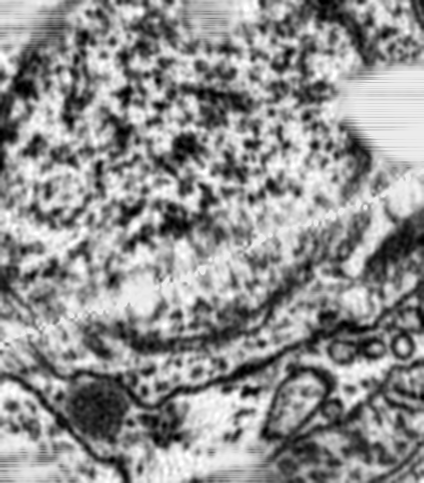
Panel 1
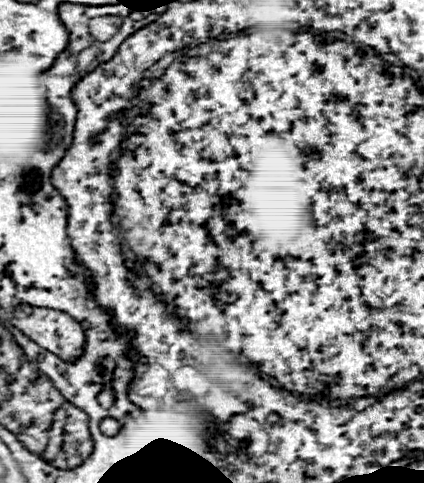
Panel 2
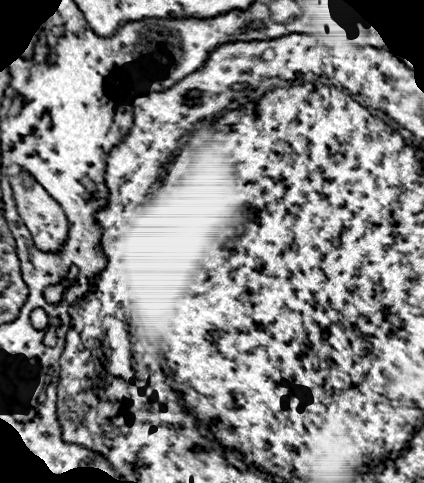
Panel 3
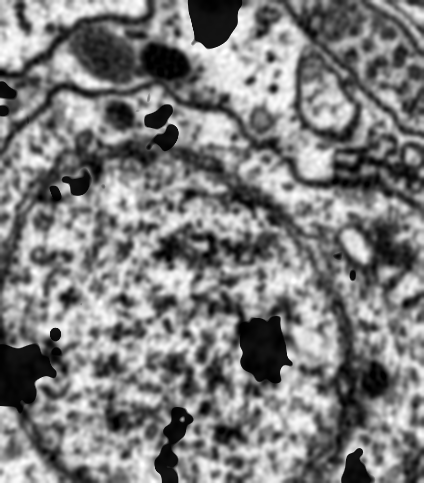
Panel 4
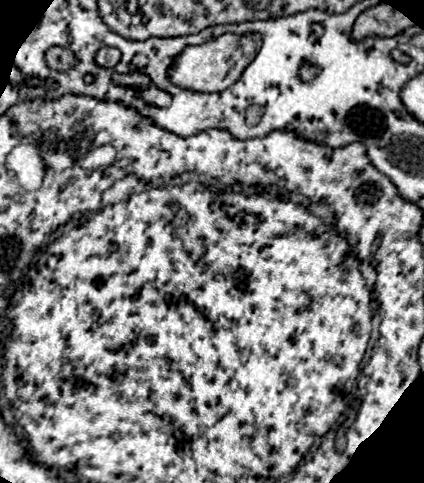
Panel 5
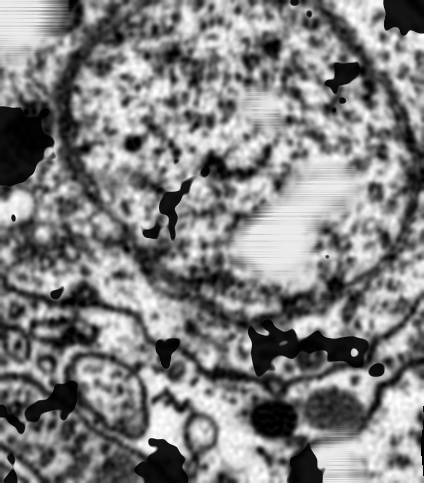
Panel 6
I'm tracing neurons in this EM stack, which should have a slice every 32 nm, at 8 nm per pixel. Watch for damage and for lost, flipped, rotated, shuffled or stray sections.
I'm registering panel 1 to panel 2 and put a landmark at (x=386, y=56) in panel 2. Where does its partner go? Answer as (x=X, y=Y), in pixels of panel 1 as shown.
(x=28, y=60)

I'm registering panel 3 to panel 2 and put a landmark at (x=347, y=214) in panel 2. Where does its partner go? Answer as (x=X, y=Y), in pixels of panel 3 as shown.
(x=321, y=305)

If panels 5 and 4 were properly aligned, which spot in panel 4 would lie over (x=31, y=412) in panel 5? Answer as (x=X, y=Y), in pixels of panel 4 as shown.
(x=239, y=480)

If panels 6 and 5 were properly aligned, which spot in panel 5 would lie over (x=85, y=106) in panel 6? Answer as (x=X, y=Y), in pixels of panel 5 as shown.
(x=39, y=298)

